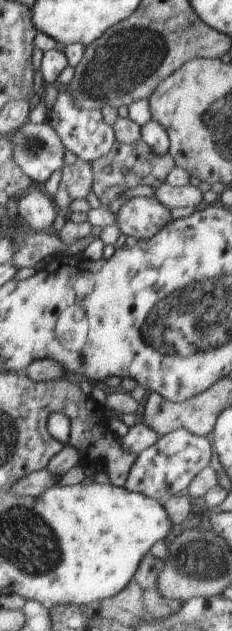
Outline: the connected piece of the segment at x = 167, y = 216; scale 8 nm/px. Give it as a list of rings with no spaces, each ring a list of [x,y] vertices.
[[[153,197],[130,198],[117,211],[117,227],[135,239],[151,239],[171,221],[171,211]]]

